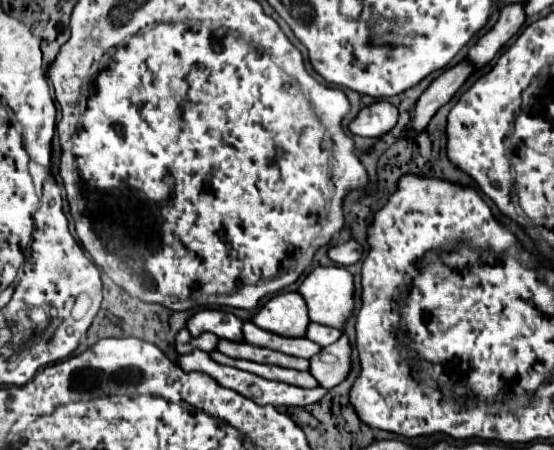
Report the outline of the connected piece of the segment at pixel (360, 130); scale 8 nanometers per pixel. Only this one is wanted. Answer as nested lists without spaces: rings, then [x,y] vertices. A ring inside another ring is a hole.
[[[378,101],[364,107],[350,123],[352,135],[360,137],[382,137],[398,123],[398,109],[388,101]]]

